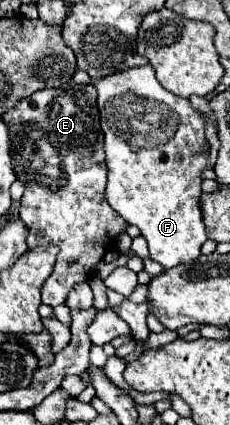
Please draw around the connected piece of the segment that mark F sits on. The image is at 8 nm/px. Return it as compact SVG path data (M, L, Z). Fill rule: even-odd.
M150 64L102 78L94 82L94 86L98 90L100 126L104 132L104 152L108 164L106 198L110 206L128 224L140 228L142 236L148 242L150 258L162 264L166 270L196 260L200 256L202 244L208 240L200 210L202 172L210 162L202 114L196 112L186 98L164 90L164 86L156 80Z

